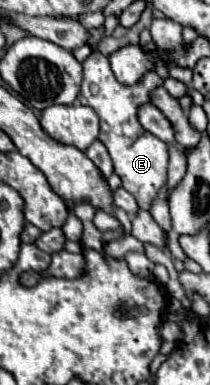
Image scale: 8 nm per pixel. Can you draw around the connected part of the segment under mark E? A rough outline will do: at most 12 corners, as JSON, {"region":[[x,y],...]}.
{"region":[[109,59],[83,61],[77,101],[101,119],[99,139],[141,209],[167,181],[167,143],[137,109],[163,79],[121,85]]}

